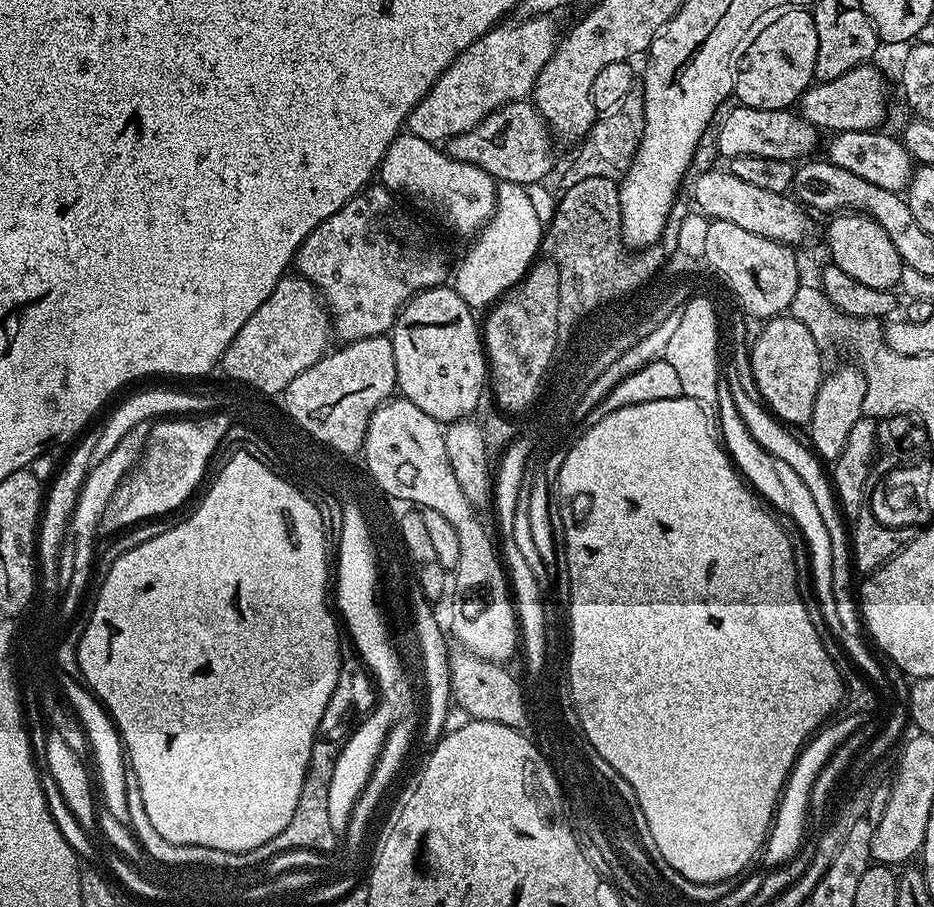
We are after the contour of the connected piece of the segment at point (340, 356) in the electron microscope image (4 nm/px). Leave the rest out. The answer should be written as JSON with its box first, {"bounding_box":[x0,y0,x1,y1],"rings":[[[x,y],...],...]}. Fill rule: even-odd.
{"bounding_box":[282,335,397,448],"rings":[[[382,335],[353,340],[340,347],[344,348],[321,356],[314,366],[302,370],[302,374],[284,388],[282,408],[295,422],[304,424],[304,428],[312,428],[314,435],[324,436],[328,444],[336,444],[336,448],[356,448],[356,444],[364,444],[368,423],[377,408],[397,391],[394,346],[387,335]]]}

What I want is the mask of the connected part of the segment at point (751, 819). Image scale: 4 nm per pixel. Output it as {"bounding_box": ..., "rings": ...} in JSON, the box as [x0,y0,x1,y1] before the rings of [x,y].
{"bounding_box":[555,396,840,885],"rings":[[[679,396],[679,397],[678,397],[678,398],[666,398],[666,399],[665,399],[665,400],[663,400],[663,401],[662,401],[662,402],[642,402],[642,403],[641,403],[641,404],[639,404],[639,405],[638,405],[638,406],[626,406],[626,407],[625,407],[625,408],[623,408],[623,409],[622,409],[622,410],[614,410],[614,411],[613,411],[613,412],[611,412],[611,414],[610,414],[610,415],[608,415],[608,416],[604,416],[604,417],[602,417],[602,419],[601,419],[601,420],[597,420],[597,421],[595,421],[595,423],[593,423],[593,424],[592,424],[592,425],[591,425],[591,426],[592,426],[592,427],[593,427],[593,428],[592,428],[592,429],[590,429],[590,430],[589,430],[589,432],[588,432],[588,433],[586,433],[586,434],[585,434],[585,436],[584,436],[584,437],[582,437],[582,438],[581,438],[581,440],[580,440],[580,441],[578,441],[578,442],[577,442],[577,444],[576,444],[576,442],[575,442],[575,443],[573,443],[573,444],[572,444],[572,445],[571,445],[571,448],[570,448],[570,450],[569,450],[569,453],[568,453],[568,454],[566,454],[566,458],[565,458],[565,460],[564,460],[564,461],[562,461],[562,462],[560,462],[560,463],[559,463],[559,464],[558,464],[558,471],[557,471],[557,472],[556,472],[556,487],[555,487],[555,490],[556,490],[556,494],[557,494],[557,497],[558,497],[558,499],[559,499],[559,501],[560,501],[560,513],[561,513],[561,514],[562,514],[562,526],[563,526],[563,527],[564,527],[564,537],[565,537],[565,538],[566,538],[566,562],[567,562],[567,563],[568,563],[568,573],[569,573],[569,574],[570,574],[570,590],[569,590],[569,591],[568,591],[568,595],[567,595],[567,597],[566,597],[566,603],[568,603],[568,624],[569,624],[569,626],[570,626],[570,627],[572,627],[572,649],[570,649],[570,650],[569,650],[569,652],[568,652],[568,679],[567,679],[567,678],[566,678],[566,685],[567,685],[567,686],[568,686],[568,688],[569,688],[569,690],[570,690],[570,692],[571,692],[571,697],[572,697],[572,704],[573,704],[573,706],[574,706],[574,708],[575,708],[575,709],[576,709],[576,714],[577,714],[577,718],[578,718],[578,719],[580,719],[580,722],[581,722],[581,730],[582,730],[582,731],[584,731],[584,732],[585,732],[585,736],[586,736],[586,738],[587,738],[587,739],[588,739],[588,740],[589,740],[589,742],[590,742],[590,746],[592,746],[592,747],[593,747],[593,748],[594,748],[594,750],[596,750],[596,751],[597,751],[597,752],[598,752],[598,754],[599,754],[599,755],[600,755],[600,756],[601,756],[601,757],[602,757],[602,758],[604,758],[604,759],[605,759],[605,760],[606,760],[606,762],[608,762],[608,763],[609,763],[609,764],[610,764],[610,766],[612,766],[612,767],[613,767],[613,768],[614,768],[614,770],[616,770],[616,771],[617,771],[617,772],[618,772],[618,774],[619,774],[619,775],[620,775],[620,776],[621,776],[621,777],[622,777],[622,778],[626,778],[626,782],[630,782],[630,790],[634,790],[634,794],[635,794],[635,795],[636,795],[636,797],[637,797],[637,798],[638,798],[638,806],[642,806],[642,814],[646,814],[646,826],[650,826],[650,834],[651,834],[651,835],[652,835],[652,837],[653,837],[653,838],[654,838],[654,846],[658,846],[658,854],[662,854],[662,858],[663,858],[663,860],[664,860],[664,861],[663,861],[663,863],[666,863],[666,864],[669,864],[669,865],[670,865],[670,866],[674,866],[674,870],[678,870],[678,874],[682,874],[682,875],[683,875],[683,876],[685,876],[685,877],[686,877],[686,878],[687,878],[687,880],[693,880],[693,882],[695,882],[695,884],[715,884],[715,885],[719,885],[719,884],[720,884],[720,883],[721,883],[721,881],[720,881],[720,880],[722,880],[722,882],[728,882],[728,881],[730,881],[730,873],[731,873],[731,872],[736,872],[736,868],[740,868],[740,864],[744,864],[744,860],[748,860],[748,856],[752,856],[752,848],[756,848],[756,844],[760,844],[760,836],[764,836],[764,824],[768,824],[768,811],[770,811],[770,806],[771,806],[771,804],[773,804],[773,803],[774,803],[774,798],[775,798],[775,796],[776,796],[776,787],[777,787],[777,786],[778,786],[778,778],[779,778],[779,777],[780,777],[780,776],[781,776],[781,774],[783,774],[783,773],[784,773],[784,767],[786,767],[786,761],[787,761],[787,760],[792,760],[792,751],[794,751],[794,749],[795,749],[795,748],[797,748],[797,747],[798,747],[798,745],[799,745],[799,744],[800,744],[800,739],[802,739],[802,734],[807,734],[807,733],[808,733],[808,728],[809,728],[809,726],[811,726],[811,724],[816,724],[816,720],[820,720],[820,716],[824,716],[824,712],[828,712],[828,708],[832,708],[832,704],[836,704],[836,696],[840,696],[840,684],[836,684],[836,667],[835,667],[835,666],[834,666],[834,662],[830,662],[830,654],[826,654],[826,650],[825,650],[825,649],[824,649],[824,647],[823,647],[823,646],[822,646],[822,642],[823,642],[823,641],[824,641],[824,639],[825,639],[825,637],[824,637],[824,636],[823,636],[823,635],[822,635],[822,632],[821,632],[821,629],[818,629],[818,628],[816,628],[816,627],[815,627],[815,626],[814,626],[814,622],[810,622],[810,614],[806,614],[806,606],[805,606],[805,605],[804,605],[804,604],[803,604],[803,603],[802,603],[802,602],[801,602],[801,601],[800,601],[800,595],[799,595],[799,594],[798,594],[798,590],[797,590],[797,589],[796,589],[796,571],[795,571],[795,570],[794,570],[794,554],[793,554],[793,553],[792,553],[792,547],[791,547],[791,546],[790,546],[790,542],[789,542],[789,541],[788,541],[788,534],[787,534],[787,531],[786,531],[786,528],[785,528],[785,525],[784,525],[784,524],[783,524],[783,523],[782,523],[782,524],[781,524],[781,525],[780,525],[780,524],[779,524],[779,522],[778,522],[778,521],[776,521],[776,520],[775,520],[775,518],[776,518],[776,519],[777,519],[777,517],[776,517],[776,516],[775,516],[775,515],[773,515],[773,513],[772,513],[772,512],[771,512],[771,511],[769,511],[769,509],[768,509],[768,508],[767,508],[767,507],[765,507],[765,505],[764,505],[764,504],[763,504],[763,503],[761,503],[761,501],[760,501],[760,500],[759,500],[759,499],[758,499],[758,496],[757,496],[757,493],[756,493],[756,492],[755,492],[755,491],[753,491],[753,489],[752,489],[752,488],[751,488],[751,487],[749,487],[749,485],[748,485],[748,484],[747,484],[747,483],[745,483],[745,481],[744,481],[744,480],[743,480],[743,479],[742,479],[742,477],[741,477],[741,475],[740,475],[740,473],[739,473],[739,471],[737,471],[737,469],[736,469],[736,468],[735,468],[735,467],[734,467],[734,465],[733,465],[733,463],[732,463],[732,461],[731,461],[731,459],[730,459],[730,457],[729,457],[729,455],[728,455],[728,453],[727,453],[727,452],[725,452],[725,451],[724,451],[724,449],[723,449],[723,447],[722,447],[722,444],[721,444],[721,441],[720,441],[720,440],[719,440],[719,439],[717,439],[717,437],[716,437],[716,436],[715,436],[715,435],[714,435],[714,428],[713,428],[713,425],[712,425],[712,428],[711,428],[711,426],[710,426],[710,425],[708,425],[708,416],[707,416],[707,415],[708,415],[708,416],[709,416],[709,413],[708,413],[708,412],[707,412],[707,411],[706,411],[706,409],[705,409],[705,407],[704,407],[704,405],[703,405],[703,404],[699,404],[699,403],[698,403],[698,402],[694,402],[694,401],[693,401],[693,400],[691,400],[691,399],[690,399],[690,398],[682,398],[682,397],[681,397],[681,396]]]}

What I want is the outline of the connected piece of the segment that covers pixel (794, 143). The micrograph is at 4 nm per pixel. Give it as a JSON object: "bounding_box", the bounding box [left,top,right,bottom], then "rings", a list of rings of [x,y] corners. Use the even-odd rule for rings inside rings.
{"bounding_box":[716,106,821,162],"rings":[[[736,106],[736,109],[722,120],[719,121],[720,129],[716,132],[716,148],[725,158],[753,156],[800,162],[815,153],[812,151],[815,150],[821,136],[817,128],[809,120],[805,120],[803,115],[783,108],[758,110]]]}

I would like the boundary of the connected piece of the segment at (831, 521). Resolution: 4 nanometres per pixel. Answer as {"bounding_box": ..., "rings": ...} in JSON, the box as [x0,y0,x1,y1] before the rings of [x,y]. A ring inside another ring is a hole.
{"bounding_box":[724,350,850,550],"rings":[[[738,350],[737,353],[728,357],[724,366],[724,379],[730,386],[730,394],[733,395],[735,408],[742,415],[742,420],[746,423],[746,428],[750,430],[750,434],[754,435],[754,440],[768,453],[774,454],[780,461],[786,462],[790,466],[790,470],[794,471],[798,478],[802,479],[810,494],[813,495],[814,506],[818,507],[822,522],[825,523],[826,530],[829,531],[832,547],[849,550],[850,536],[847,525],[845,524],[844,526],[846,520],[840,511],[839,501],[832,489],[831,479],[823,461],[820,460],[813,449],[798,442],[797,438],[791,433],[793,431],[773,416],[771,411],[753,394],[750,389],[752,365],[751,359],[746,352]]]}

